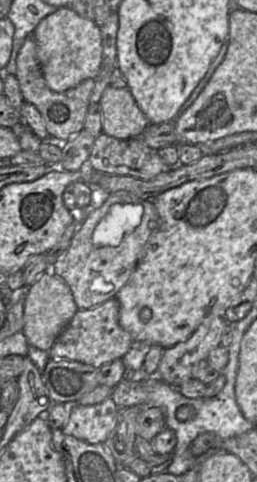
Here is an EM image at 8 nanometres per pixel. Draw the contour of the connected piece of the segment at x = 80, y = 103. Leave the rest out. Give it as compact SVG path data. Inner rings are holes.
M33 34L26 37L18 52L16 58L16 77L23 100L34 105L41 113L50 137L68 141L84 128L85 117L90 104L90 95L95 86L95 79L85 79L76 87L62 93L52 91L46 84L37 59L37 46Z

